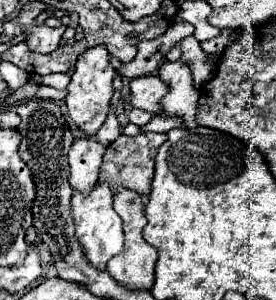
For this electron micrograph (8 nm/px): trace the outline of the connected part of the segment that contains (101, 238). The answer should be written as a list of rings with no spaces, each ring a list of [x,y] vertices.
[[[105,181],[95,183],[95,189],[91,193],[83,195],[77,189],[73,189],[71,197],[71,215],[75,221],[75,237],[83,245],[83,251],[87,259],[99,267],[105,269],[105,263],[123,251],[123,221],[113,209],[113,191],[105,185]]]

